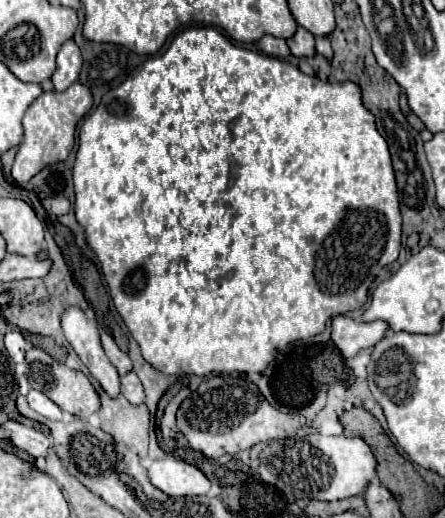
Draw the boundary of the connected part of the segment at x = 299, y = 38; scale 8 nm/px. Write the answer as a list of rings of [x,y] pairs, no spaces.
[[[297,27],[295,35],[291,39],[287,39],[287,45],[291,49],[291,55],[295,55],[295,57],[303,57],[303,55],[313,55],[315,53],[315,39],[303,27]]]

